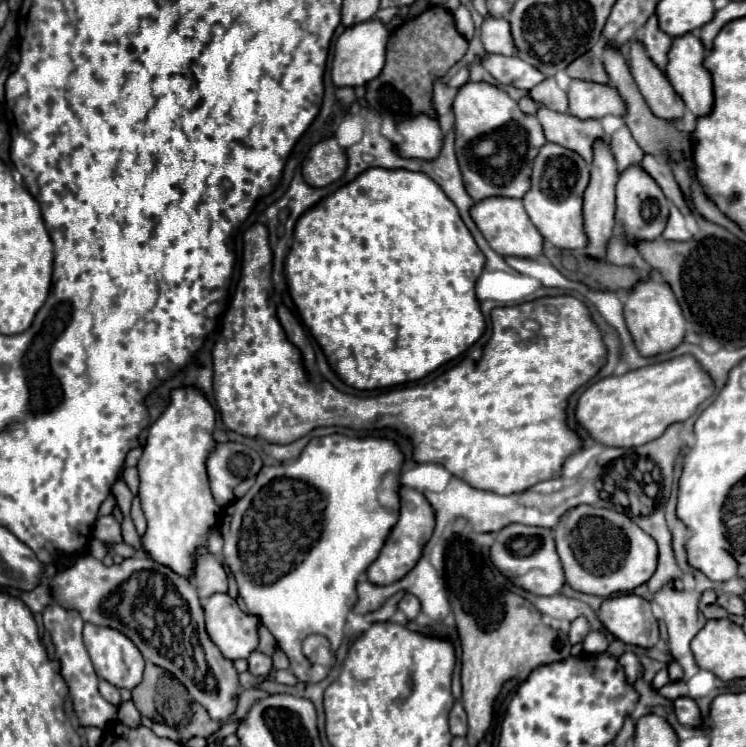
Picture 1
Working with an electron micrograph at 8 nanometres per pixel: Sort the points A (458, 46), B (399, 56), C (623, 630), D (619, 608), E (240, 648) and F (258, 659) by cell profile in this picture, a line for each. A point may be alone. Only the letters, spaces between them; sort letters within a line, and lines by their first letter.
A B
C D
E
F

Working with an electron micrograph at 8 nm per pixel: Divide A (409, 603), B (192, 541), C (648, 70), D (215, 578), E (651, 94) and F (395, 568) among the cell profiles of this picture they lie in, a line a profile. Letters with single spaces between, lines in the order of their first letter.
A
B
C E
D
F

